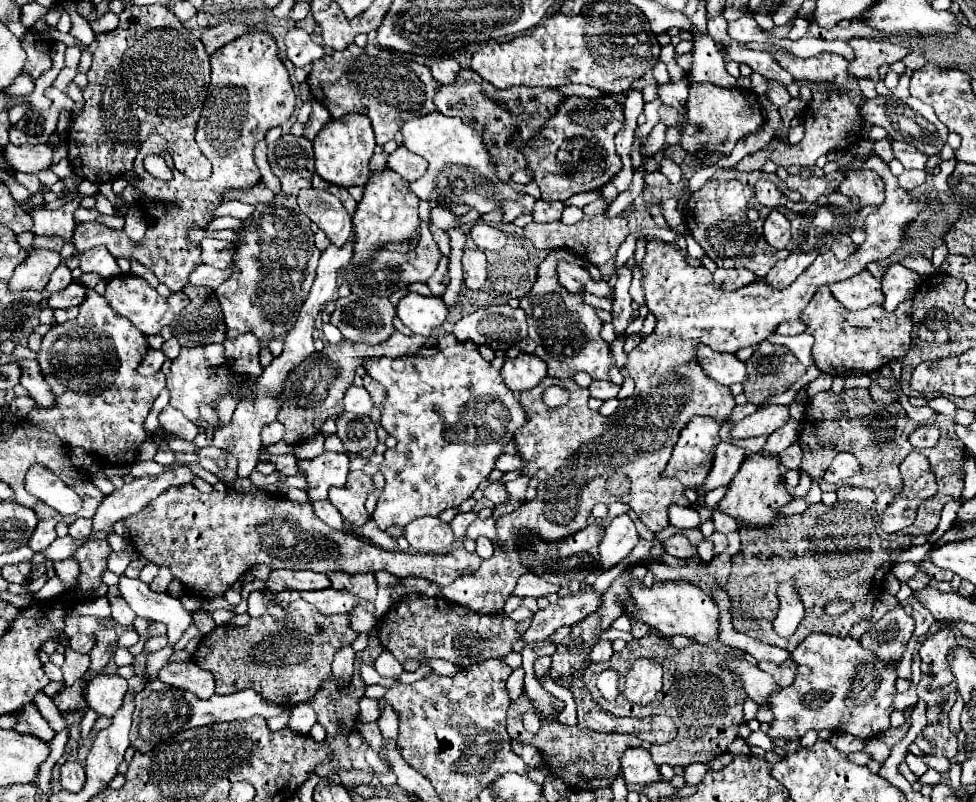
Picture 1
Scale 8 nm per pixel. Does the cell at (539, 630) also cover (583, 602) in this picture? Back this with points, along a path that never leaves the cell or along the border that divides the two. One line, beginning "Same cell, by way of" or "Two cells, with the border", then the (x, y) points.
Same cell, by way of (559, 617)

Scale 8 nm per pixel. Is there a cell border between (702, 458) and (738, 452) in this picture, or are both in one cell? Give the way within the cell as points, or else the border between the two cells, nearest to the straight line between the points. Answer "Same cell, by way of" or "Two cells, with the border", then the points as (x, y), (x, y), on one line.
Two cells, with the border (697, 490), (701, 488), (703, 484), (705, 484), (706, 477), (709, 477), (712, 461), (714, 460), (714, 453), (716, 447), (721, 442)

